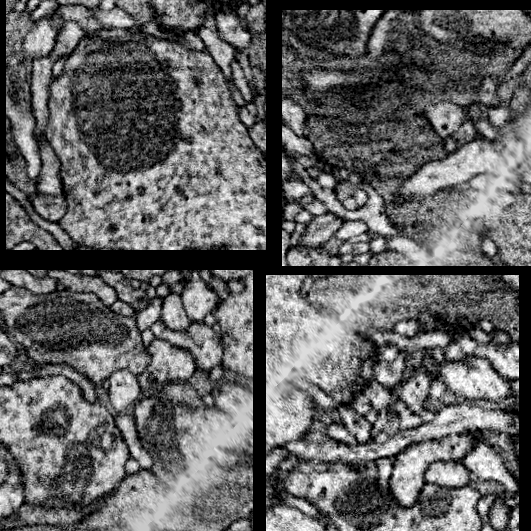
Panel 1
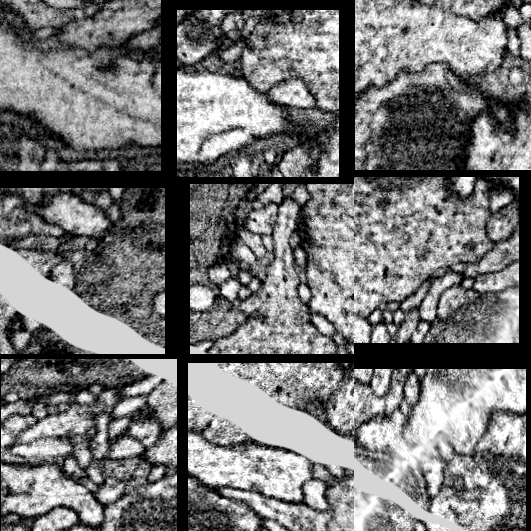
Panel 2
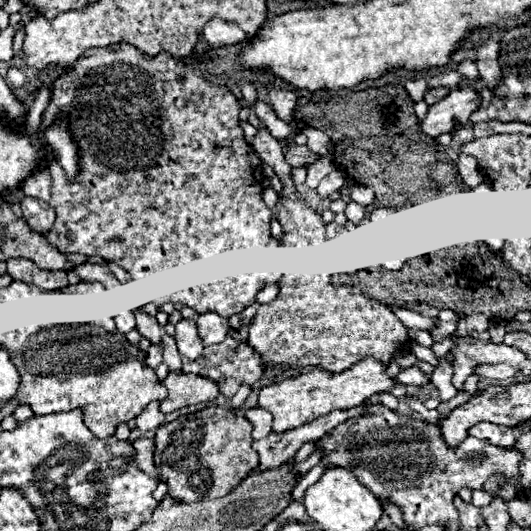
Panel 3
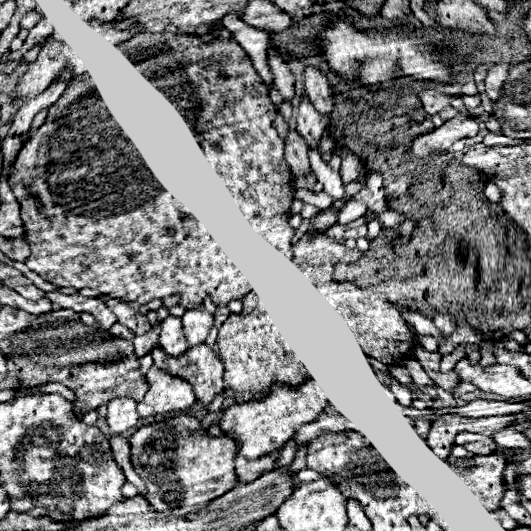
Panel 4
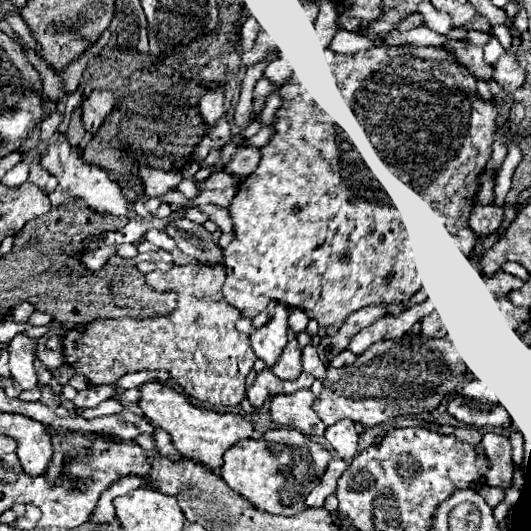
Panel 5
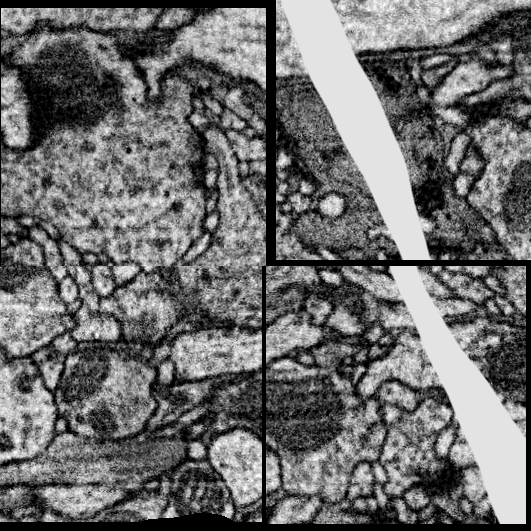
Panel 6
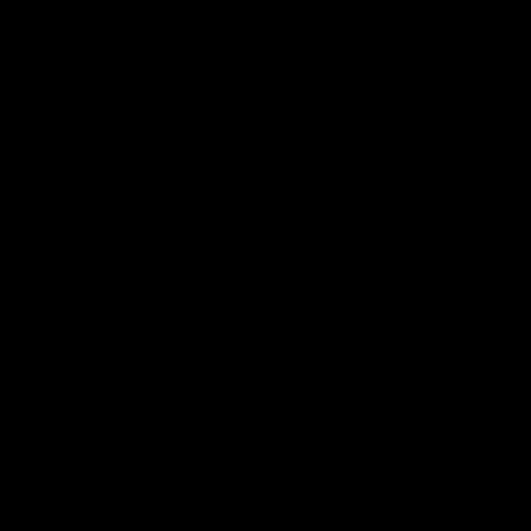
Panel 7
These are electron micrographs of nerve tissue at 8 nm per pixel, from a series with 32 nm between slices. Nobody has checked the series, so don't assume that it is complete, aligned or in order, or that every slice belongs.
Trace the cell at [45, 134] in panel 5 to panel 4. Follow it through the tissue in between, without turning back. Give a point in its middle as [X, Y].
[432, 100]

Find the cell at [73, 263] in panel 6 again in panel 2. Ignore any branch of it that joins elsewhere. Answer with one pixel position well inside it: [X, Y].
[414, 302]

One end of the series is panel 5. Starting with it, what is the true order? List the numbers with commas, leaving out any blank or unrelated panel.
5, 1, 4, 3, 2, 6

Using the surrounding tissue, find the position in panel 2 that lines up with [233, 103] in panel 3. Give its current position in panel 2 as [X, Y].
[285, 161]

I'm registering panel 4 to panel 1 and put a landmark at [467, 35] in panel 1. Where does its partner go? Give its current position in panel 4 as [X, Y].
[445, 30]

